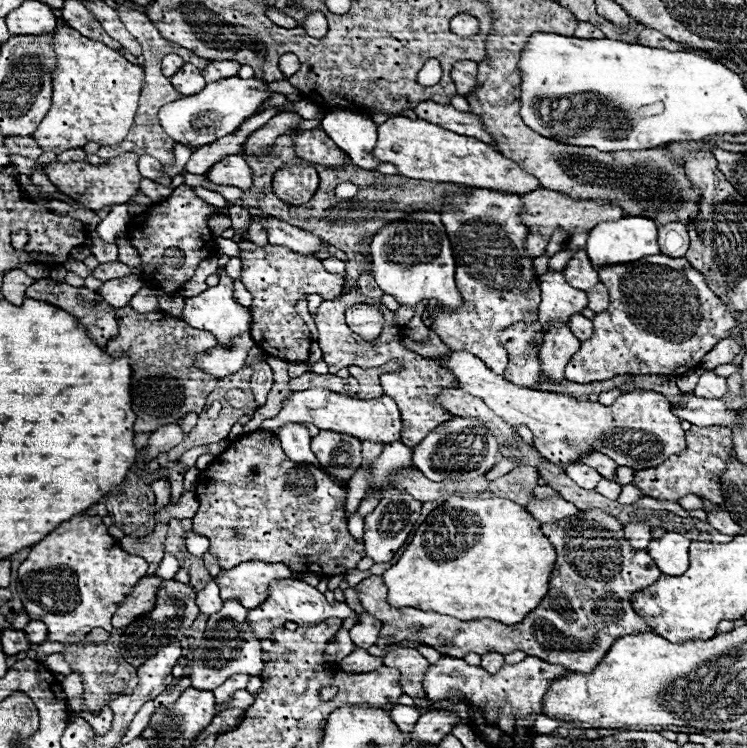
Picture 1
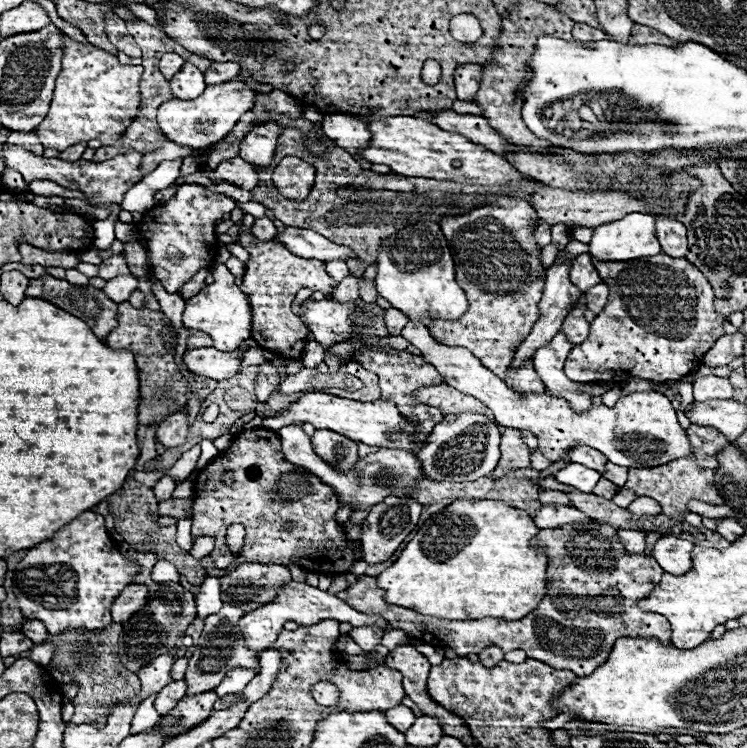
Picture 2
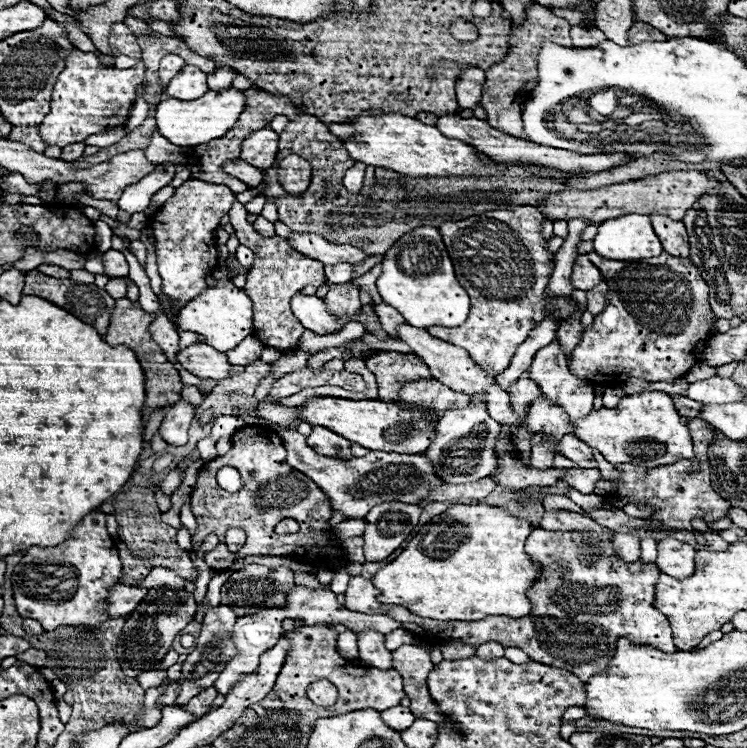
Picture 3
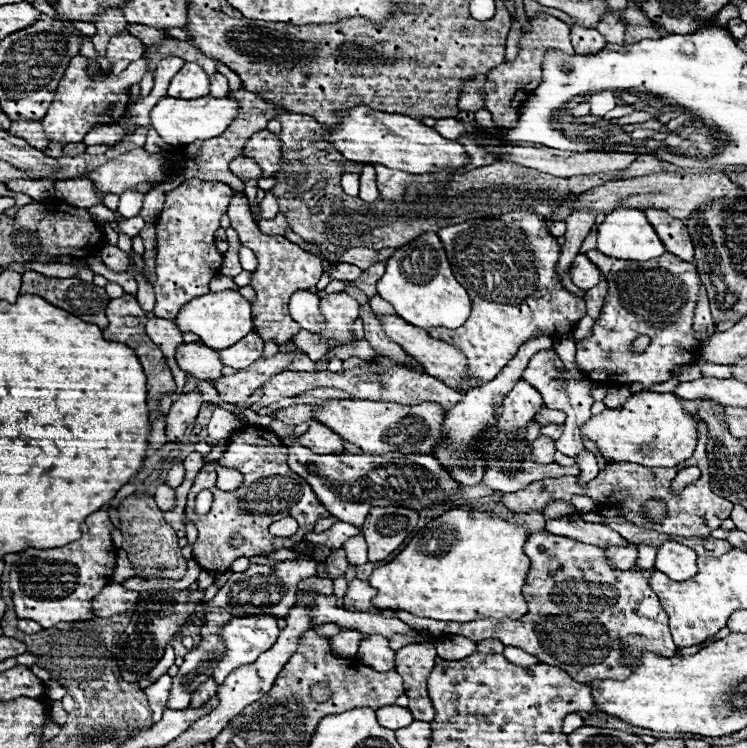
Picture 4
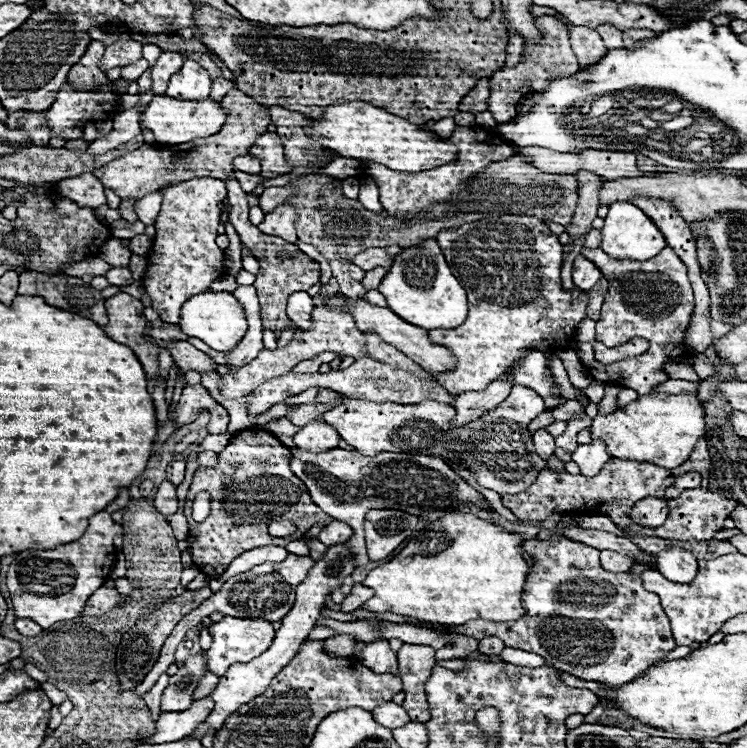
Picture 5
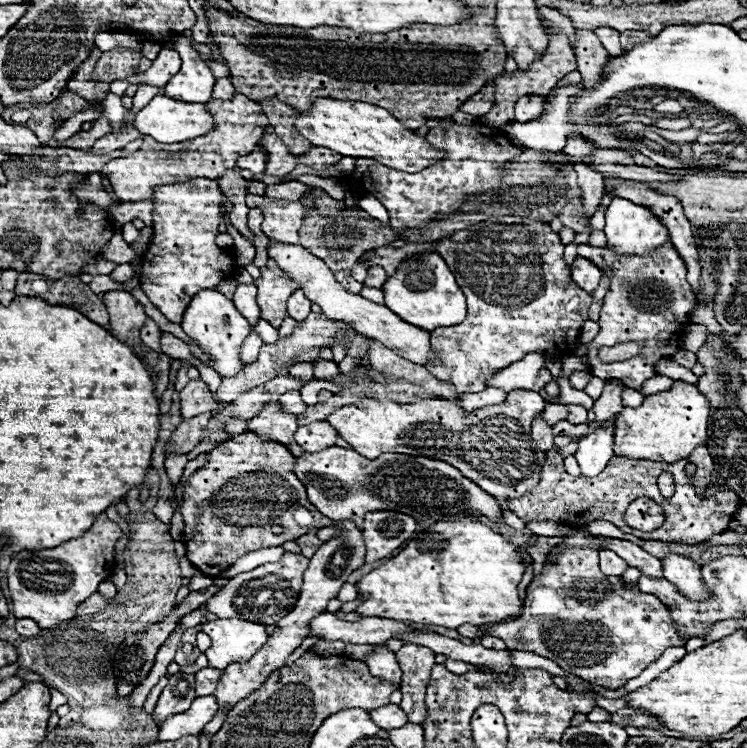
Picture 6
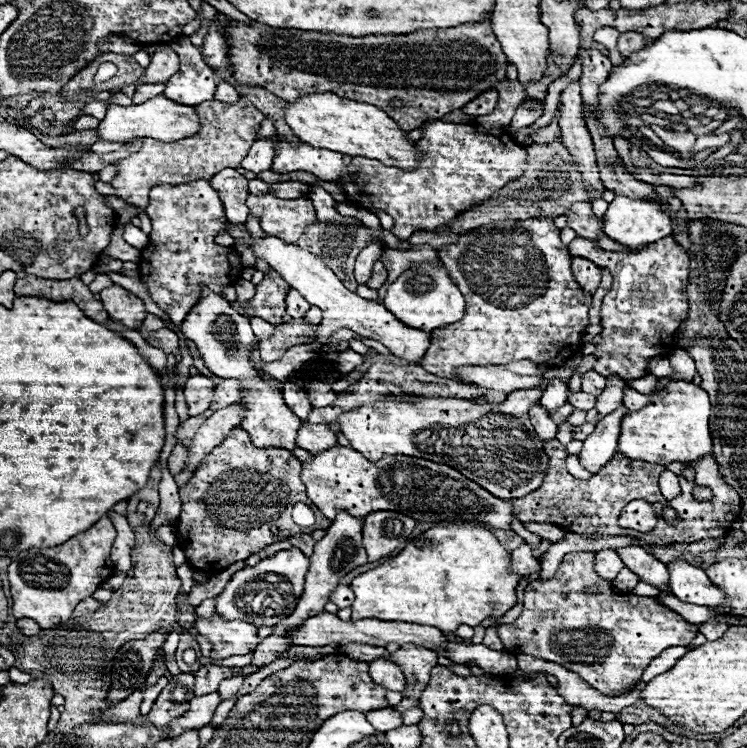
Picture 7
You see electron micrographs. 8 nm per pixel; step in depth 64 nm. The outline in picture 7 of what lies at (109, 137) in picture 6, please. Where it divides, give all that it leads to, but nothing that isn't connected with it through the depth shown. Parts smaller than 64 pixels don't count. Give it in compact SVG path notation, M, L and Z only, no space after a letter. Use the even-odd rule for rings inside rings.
M98 140L98 142L94 142L92 146L90 146L90 150L92 152L96 152L96 154L106 154L106 152L114 152L114 150L118 150L122 144L120 142L106 142L106 140Z

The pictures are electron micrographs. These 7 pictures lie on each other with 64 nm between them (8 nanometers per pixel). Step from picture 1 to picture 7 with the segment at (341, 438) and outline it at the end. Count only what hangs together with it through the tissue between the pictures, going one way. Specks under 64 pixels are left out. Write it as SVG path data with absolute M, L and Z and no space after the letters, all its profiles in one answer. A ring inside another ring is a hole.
M304 424L298 430L296 444L312 454L318 454L336 444L336 434L330 430L328 424Z

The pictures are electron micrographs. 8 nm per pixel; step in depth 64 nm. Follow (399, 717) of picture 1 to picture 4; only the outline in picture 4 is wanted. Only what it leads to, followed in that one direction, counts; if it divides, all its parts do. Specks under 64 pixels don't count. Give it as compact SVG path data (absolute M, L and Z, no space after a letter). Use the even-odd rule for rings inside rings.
M384 706L384 708L378 708L376 710L376 718L378 718L378 722L384 728L390 728L390 730L398 730L398 728L404 728L404 726L414 722L410 710L402 708L402 706Z

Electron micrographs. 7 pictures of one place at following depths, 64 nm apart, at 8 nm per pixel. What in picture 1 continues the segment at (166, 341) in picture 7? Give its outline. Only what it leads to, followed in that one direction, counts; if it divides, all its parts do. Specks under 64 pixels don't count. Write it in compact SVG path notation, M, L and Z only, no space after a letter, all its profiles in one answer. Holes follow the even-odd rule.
M240 334L240 344L234 344L232 348L214 346L210 350L204 350L194 358L194 366L200 366L206 374L212 374L214 378L224 378L240 368L244 368L244 360L248 350L254 346L254 340L250 334Z

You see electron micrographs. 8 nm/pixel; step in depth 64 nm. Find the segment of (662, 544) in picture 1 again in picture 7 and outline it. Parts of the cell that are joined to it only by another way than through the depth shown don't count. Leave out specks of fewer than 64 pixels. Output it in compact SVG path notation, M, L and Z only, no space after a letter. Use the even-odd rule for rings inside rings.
M682 560L670 562L668 570L670 570L670 590L676 598L698 606L710 606L710 608L718 608L724 604L726 600L724 590L714 586L706 578L704 570L694 568Z

